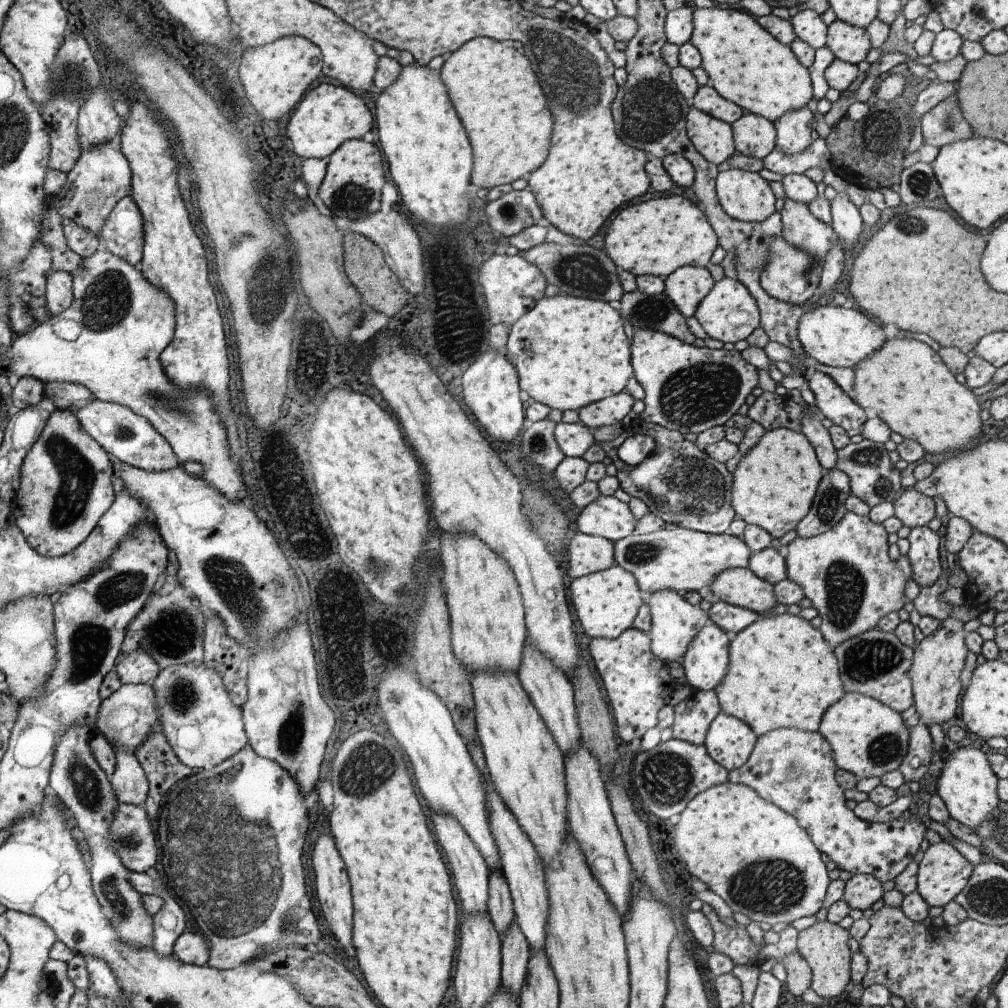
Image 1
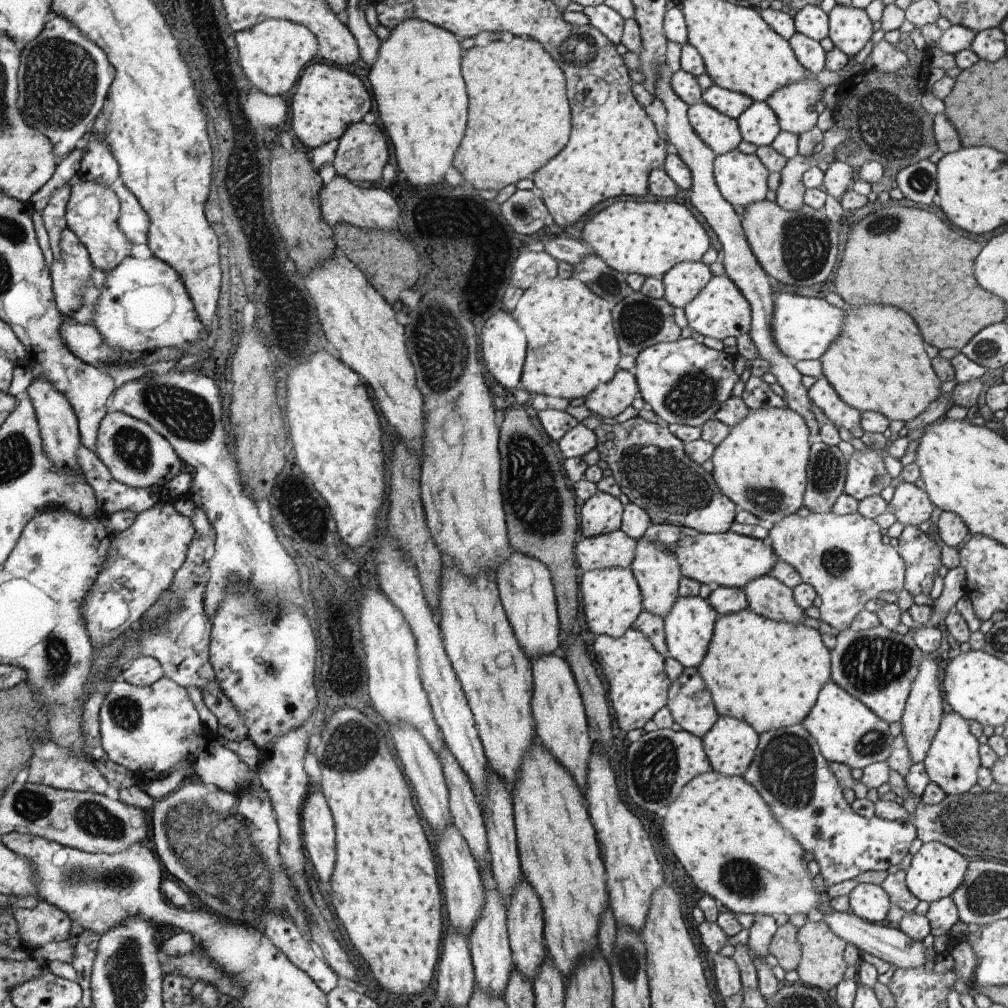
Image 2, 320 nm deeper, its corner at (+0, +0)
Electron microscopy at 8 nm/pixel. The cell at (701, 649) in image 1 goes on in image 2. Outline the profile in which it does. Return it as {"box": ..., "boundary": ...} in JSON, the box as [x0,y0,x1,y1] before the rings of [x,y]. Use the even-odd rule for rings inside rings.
{"box":[663,595,719,668],"boundary":[[[679,595],[670,612],[663,618],[665,640],[670,656],[680,662],[683,667],[697,668],[706,654],[714,623],[718,617],[719,614],[712,605],[706,603],[706,600],[699,595],[689,597]]]}

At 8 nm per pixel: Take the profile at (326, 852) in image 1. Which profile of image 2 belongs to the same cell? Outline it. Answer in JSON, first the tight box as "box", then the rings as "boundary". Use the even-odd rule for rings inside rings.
{"box":[302,789,335,880],"boundary":[[[321,789],[309,792],[302,810],[302,832],[308,856],[318,876],[330,880],[334,870],[335,821],[327,797]]]}

